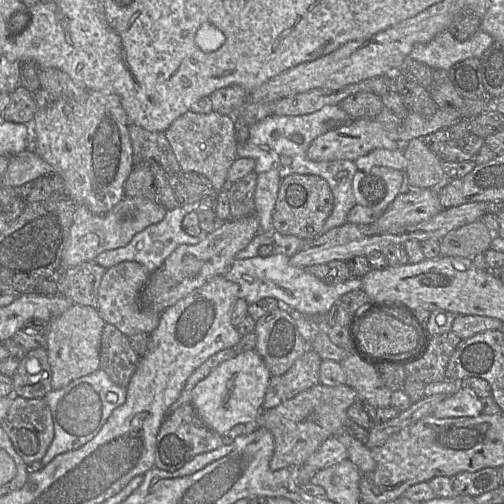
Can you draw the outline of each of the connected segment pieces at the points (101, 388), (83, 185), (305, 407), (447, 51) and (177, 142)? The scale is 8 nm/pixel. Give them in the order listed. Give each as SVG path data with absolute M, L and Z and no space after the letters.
M101 369L73 380L59 390L51 390L44 397L54 423L54 438L46 454L40 460L47 465L55 456L76 450L92 440L106 423L114 409L126 401L127 388L111 381Z
M87 90L86 94L79 97L55 100L48 107L38 108L32 123L29 125L31 126L32 131L32 147L30 148L32 148L40 158L53 167L54 173L59 174L63 178L65 182L64 194L68 195L77 206L84 205L93 214L103 215L109 212L123 199L124 185L133 167L133 149L129 135L129 119L122 106L121 99L117 94L98 90Z
M319 383L273 409L261 411L259 427L269 430L275 441L270 469L302 466L325 440L344 429L347 410L359 399L358 392L346 384L330 387Z
M480 29L464 41L455 39L449 30L444 30L427 43L415 44L408 56L432 69L448 70L459 61L479 58L494 42L488 33Z
M188 110L175 119L164 132L181 171L193 171L205 175L210 180L215 195L222 190L227 181L229 168L238 158L234 117L237 115L224 115L215 111L195 113Z

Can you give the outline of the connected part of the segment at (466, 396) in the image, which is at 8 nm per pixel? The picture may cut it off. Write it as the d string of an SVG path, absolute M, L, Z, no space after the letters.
M459 387L447 398L439 402L432 415L436 418L474 417L482 413L480 398L470 389Z

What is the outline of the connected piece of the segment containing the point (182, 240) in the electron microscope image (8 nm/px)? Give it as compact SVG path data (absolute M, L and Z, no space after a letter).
M178 205L176 208L167 210L164 218L146 227L135 234L131 241L124 247L108 250L99 254L93 262L108 269L123 261L135 261L145 266L151 273L162 266L166 258L181 244L195 245L202 240L201 236L190 236L182 229L182 220L191 207Z

